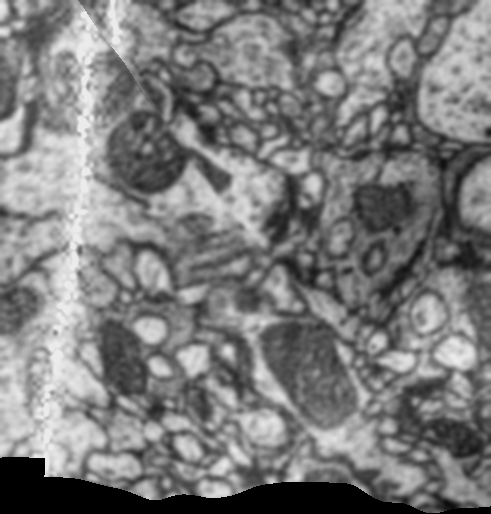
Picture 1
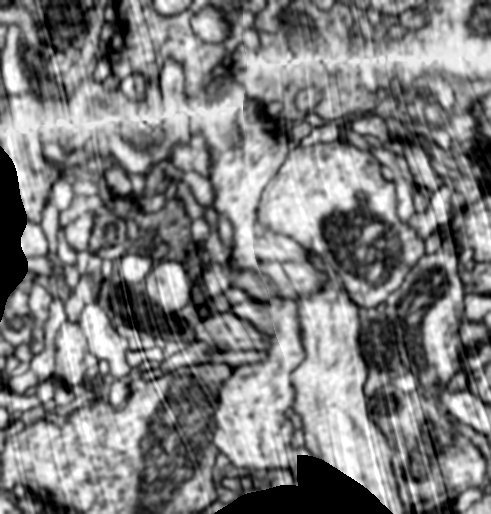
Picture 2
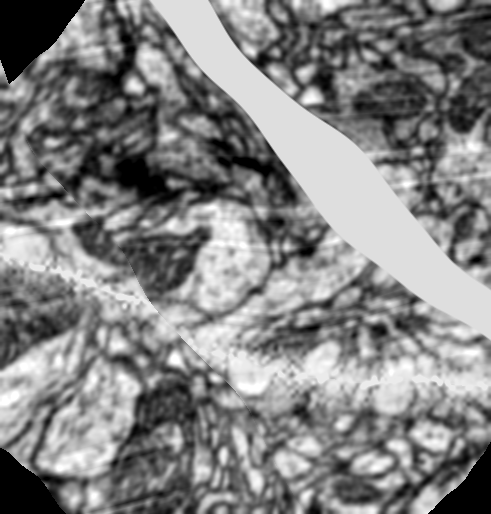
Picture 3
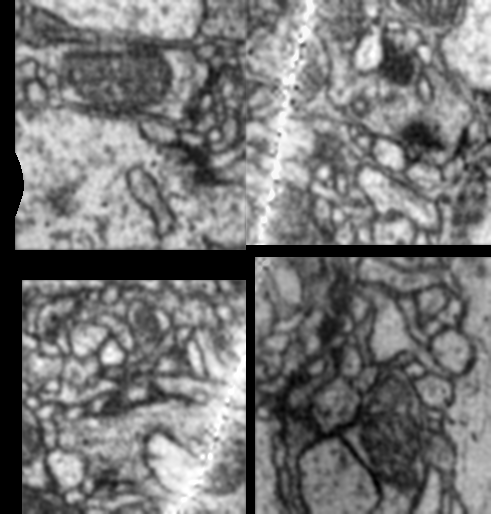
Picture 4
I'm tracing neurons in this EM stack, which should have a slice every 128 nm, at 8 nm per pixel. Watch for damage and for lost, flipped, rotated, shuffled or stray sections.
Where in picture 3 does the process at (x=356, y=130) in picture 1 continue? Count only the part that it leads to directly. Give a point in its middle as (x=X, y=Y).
(x=278, y=74)

